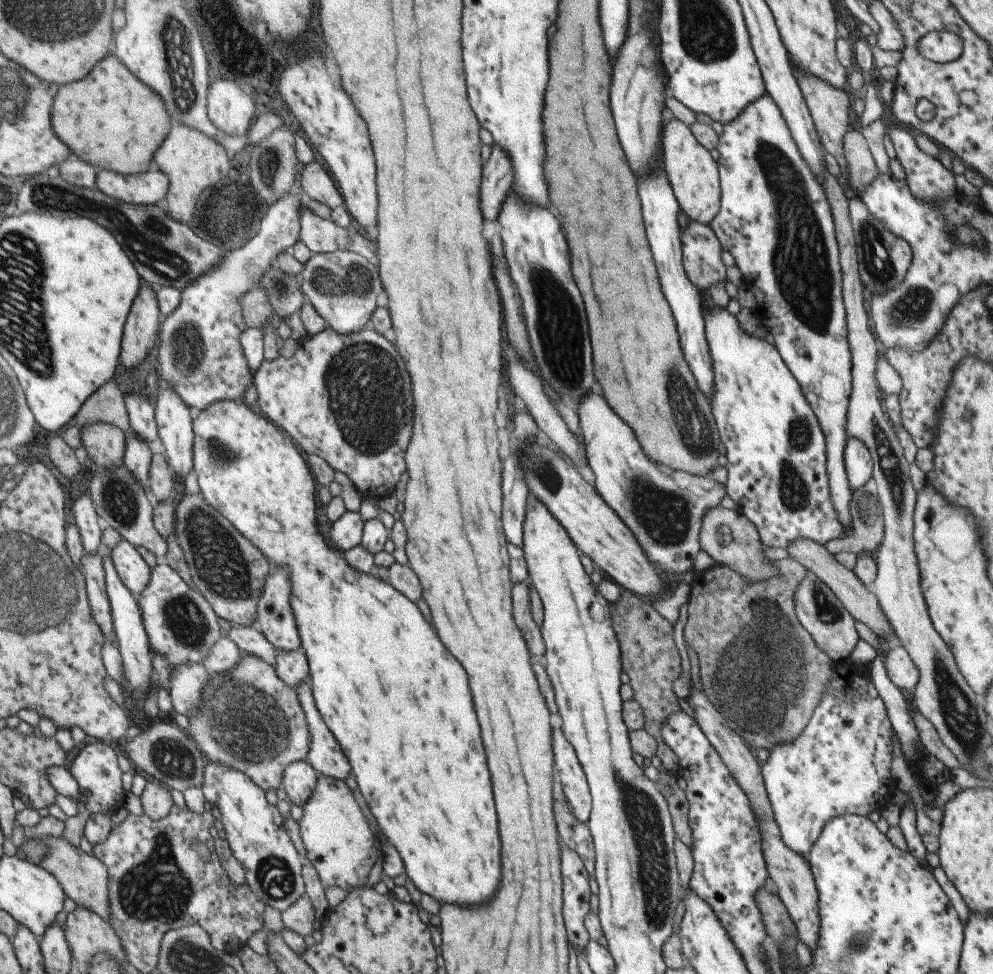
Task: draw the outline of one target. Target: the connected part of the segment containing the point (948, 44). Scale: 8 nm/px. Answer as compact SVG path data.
M929 31L917 40L917 54L934 63L955 60L961 49L961 40L947 31Z

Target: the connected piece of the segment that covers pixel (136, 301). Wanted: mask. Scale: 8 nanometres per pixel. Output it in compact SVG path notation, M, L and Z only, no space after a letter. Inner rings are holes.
M139 285L137 296L133 298L133 304L122 328L119 360L125 369L131 369L135 364L139 364L145 359L149 350L154 348L153 345L157 340L157 326L159 326L159 308L157 308L154 288L149 285Z

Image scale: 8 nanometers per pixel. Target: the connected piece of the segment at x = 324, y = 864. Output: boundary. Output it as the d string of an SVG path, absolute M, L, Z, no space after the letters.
M319 775L307 802L300 807L302 814L298 824L301 842L322 886L337 886L343 890L363 886L382 850L380 841L367 825L345 782Z

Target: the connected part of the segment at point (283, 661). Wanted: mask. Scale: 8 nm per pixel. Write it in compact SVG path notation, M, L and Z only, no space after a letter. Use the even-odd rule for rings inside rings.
M303 649L278 650L276 654L275 674L283 684L295 688L299 684L303 684L303 682L308 682L308 664Z

